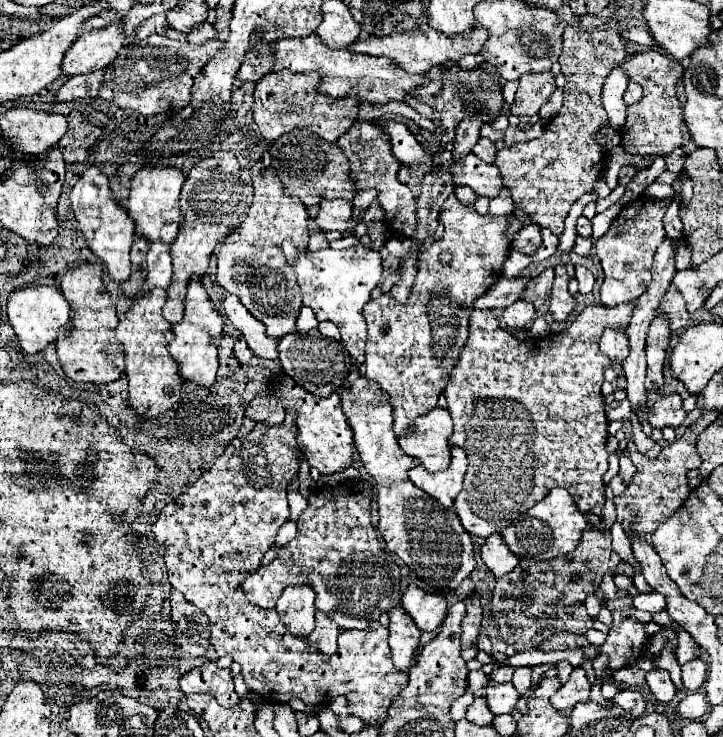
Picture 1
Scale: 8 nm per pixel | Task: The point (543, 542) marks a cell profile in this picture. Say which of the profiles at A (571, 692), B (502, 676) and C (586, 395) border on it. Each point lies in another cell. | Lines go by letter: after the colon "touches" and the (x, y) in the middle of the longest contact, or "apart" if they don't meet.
A: apart
B: apart
C: touches (541, 500)

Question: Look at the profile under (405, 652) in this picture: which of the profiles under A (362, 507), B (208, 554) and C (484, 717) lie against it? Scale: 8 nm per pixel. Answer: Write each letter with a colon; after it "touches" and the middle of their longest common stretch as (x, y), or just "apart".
A: touches (393, 606)
B: touches (390, 654)
C: apart

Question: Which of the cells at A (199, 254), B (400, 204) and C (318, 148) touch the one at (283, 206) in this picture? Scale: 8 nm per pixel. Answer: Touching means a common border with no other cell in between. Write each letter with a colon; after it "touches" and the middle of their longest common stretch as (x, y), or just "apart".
A: touches (245, 213)
B: apart
C: touches (289, 195)

